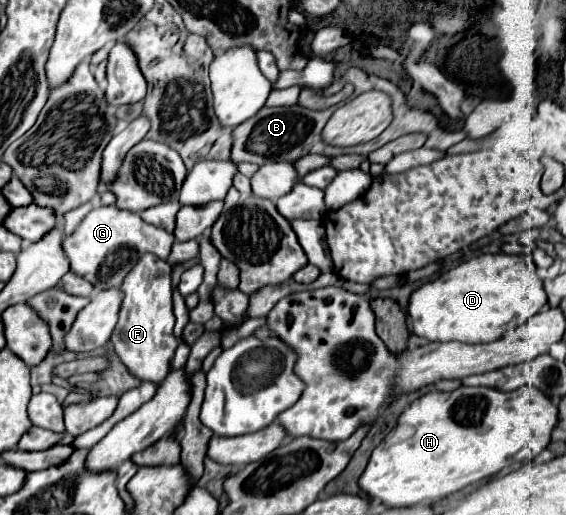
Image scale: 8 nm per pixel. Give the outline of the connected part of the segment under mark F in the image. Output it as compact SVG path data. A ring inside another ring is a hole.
M147 253L125 277L121 291L125 297L119 323L111 335L115 353L133 377L149 383L163 383L171 371L171 359L179 345L179 339L173 335L175 315L171 303L171 267L155 255Z

